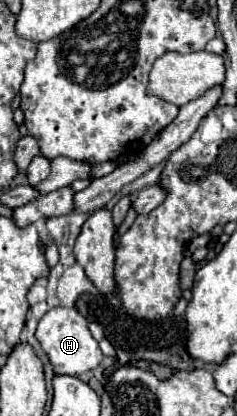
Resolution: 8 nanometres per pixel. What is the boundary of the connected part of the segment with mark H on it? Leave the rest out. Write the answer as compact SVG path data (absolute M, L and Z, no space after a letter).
M65 306L51 308L39 320L35 338L39 340L41 348L45 350L45 354L49 358L55 374L71 374L71 376L77 376L81 372L95 370L99 366L99 362L103 360L103 352L101 352L97 340L91 336L89 328L87 328L85 316L81 316L77 312L77 308L65 308Z

